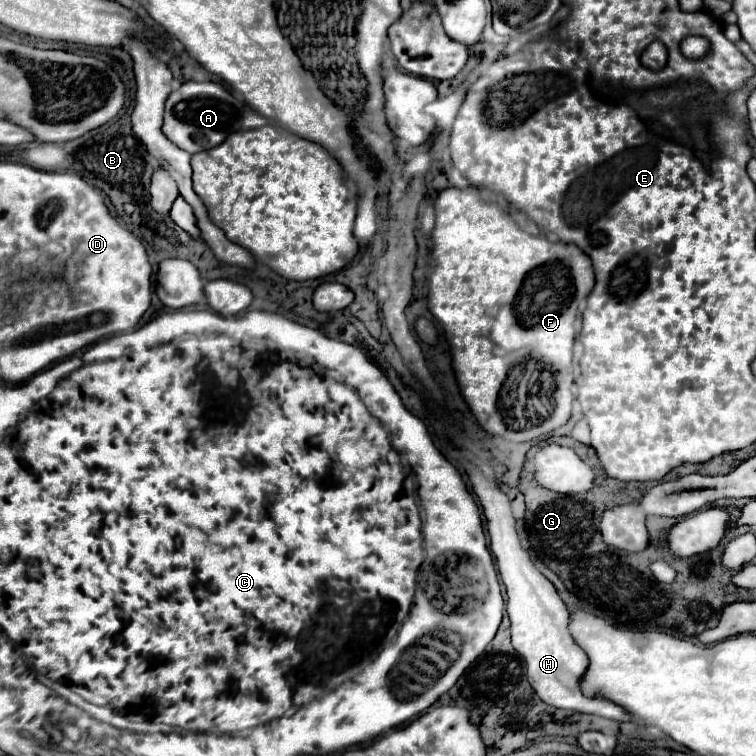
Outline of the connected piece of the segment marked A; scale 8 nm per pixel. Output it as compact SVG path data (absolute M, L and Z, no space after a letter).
M188 81L180 89L172 91L166 99L166 113L164 113L164 125L162 133L180 149L188 153L198 153L212 149L214 145L222 143L230 133L240 129L244 103L240 103L236 97L232 97L220 83L204 81Z

